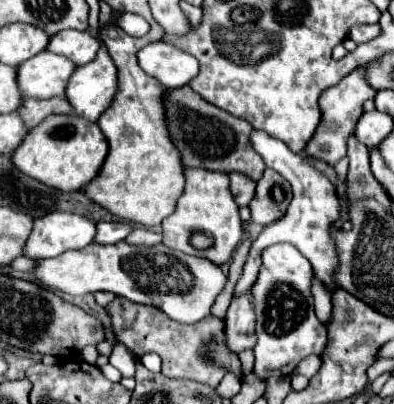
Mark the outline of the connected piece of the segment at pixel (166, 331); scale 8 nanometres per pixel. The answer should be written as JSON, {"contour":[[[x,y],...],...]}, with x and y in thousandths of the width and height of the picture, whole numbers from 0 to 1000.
{"contour":[[[305,733],[289,738],[274,772],[299,842],[345,881],[396,871],[411,886],[411,921],[431,936],[477,936],[548,960],[574,921],[609,931],[604,881],[569,866],[569,797],[543,782],[528,782],[487,807],[467,807],[457,797],[437,797],[437,787],[426,787],[411,767],[396,767],[396,757],[345,752]]]}

